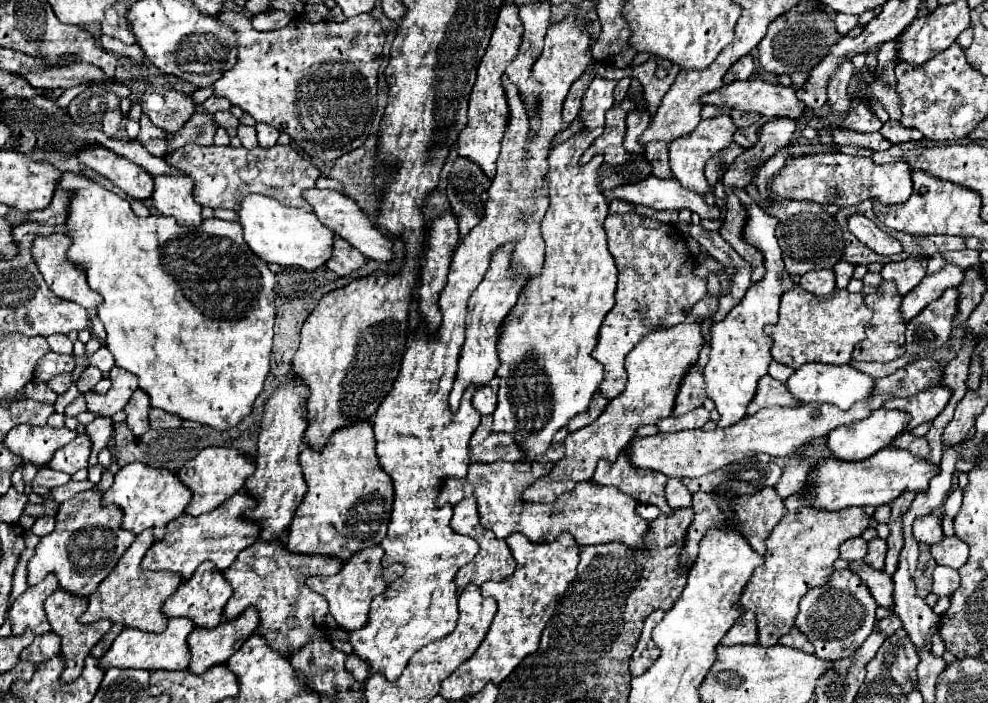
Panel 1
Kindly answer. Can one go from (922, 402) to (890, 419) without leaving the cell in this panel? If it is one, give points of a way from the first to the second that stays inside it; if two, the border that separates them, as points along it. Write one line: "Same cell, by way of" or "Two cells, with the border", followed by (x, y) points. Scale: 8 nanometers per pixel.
Two cells, with the border (883, 407), (887, 409), (902, 410), (902, 412), (907, 412), (908, 414), (910, 414), (911, 422), (909, 423), (909, 426), (906, 426), (906, 431)

